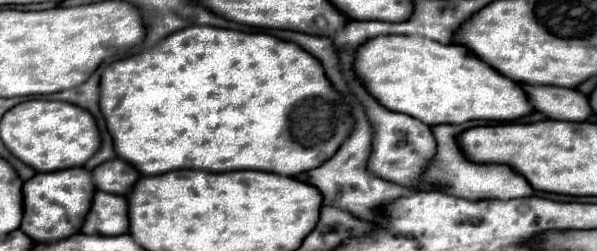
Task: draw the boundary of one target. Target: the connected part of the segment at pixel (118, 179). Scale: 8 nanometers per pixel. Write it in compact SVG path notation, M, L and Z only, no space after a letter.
M114 158L96 166L92 170L92 176L94 176L94 186L98 190L120 194L120 196L126 196L134 186L134 182L140 178L140 174L120 158Z

